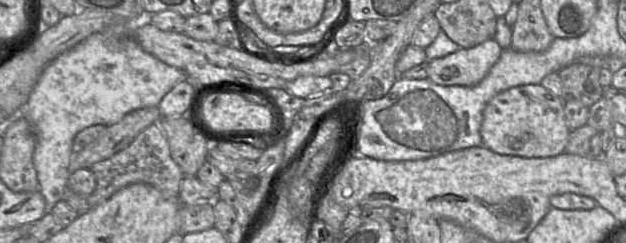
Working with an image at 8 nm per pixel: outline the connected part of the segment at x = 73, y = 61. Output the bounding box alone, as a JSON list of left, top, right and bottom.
[20,23,190,211]

